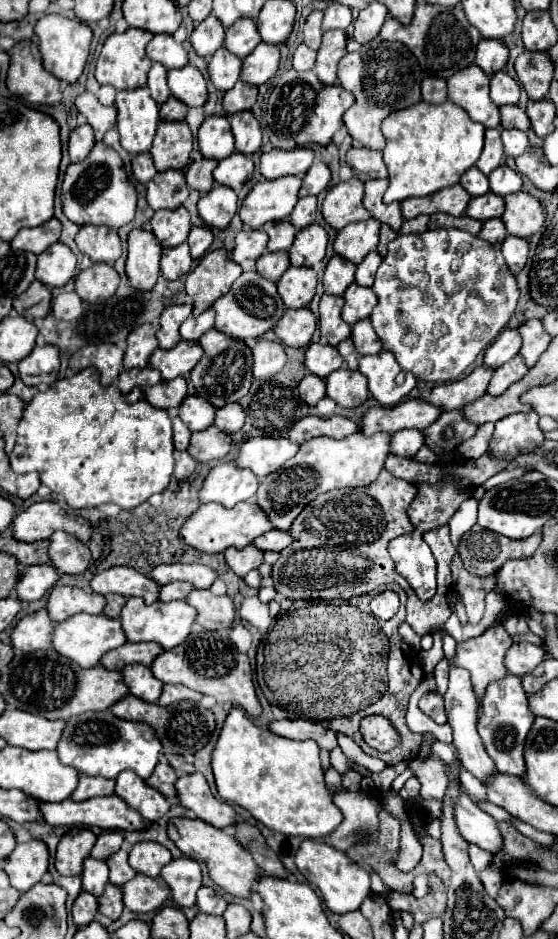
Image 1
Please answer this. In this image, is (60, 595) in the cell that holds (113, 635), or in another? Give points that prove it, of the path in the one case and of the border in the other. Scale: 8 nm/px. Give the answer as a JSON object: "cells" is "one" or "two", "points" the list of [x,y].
{"cells":"two","points":[[56,623],[64,622],[65,620],[72,618],[75,614],[87,613],[99,615],[103,613]]}

